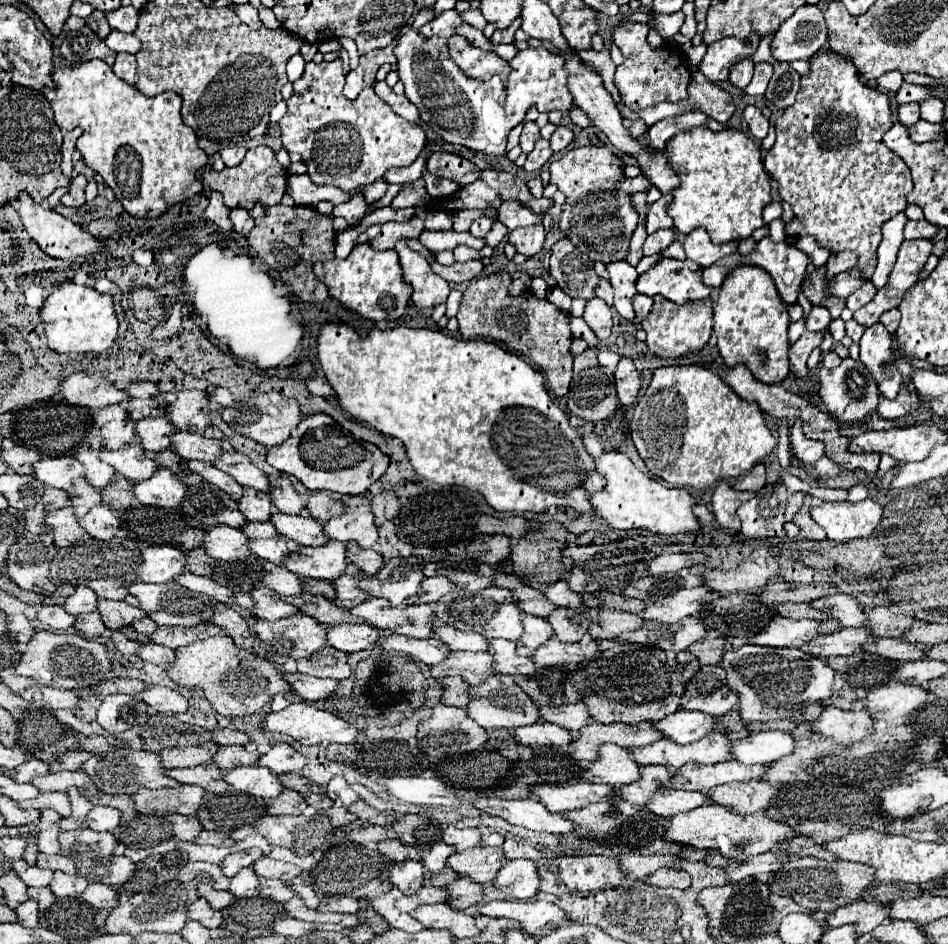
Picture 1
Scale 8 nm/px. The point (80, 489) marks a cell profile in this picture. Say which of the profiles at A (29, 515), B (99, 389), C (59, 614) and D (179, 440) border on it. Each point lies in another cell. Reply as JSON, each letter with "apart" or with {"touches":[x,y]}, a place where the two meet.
{"A":"apart","B":"apart","C":"apart","D":"apart"}

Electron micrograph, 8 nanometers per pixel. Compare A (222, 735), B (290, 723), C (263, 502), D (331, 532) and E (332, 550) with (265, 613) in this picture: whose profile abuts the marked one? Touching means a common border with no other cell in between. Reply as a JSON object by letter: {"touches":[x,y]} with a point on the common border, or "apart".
{"A":"apart","B":"apart","C":"apart","D":"apart","E":"apart"}

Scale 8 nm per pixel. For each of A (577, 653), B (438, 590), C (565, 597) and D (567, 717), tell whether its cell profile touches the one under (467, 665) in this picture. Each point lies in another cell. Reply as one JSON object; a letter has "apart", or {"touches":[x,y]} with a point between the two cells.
{"A":"apart","B":"apart","C":"apart","D":"apart"}

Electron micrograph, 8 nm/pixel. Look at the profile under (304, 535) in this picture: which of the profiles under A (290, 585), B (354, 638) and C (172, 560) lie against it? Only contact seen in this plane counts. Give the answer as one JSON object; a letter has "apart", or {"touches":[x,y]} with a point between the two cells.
{"A":"apart","B":"apart","C":"apart"}

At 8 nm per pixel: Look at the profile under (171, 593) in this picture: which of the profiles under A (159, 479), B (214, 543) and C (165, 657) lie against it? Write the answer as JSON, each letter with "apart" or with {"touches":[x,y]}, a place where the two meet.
{"A":"apart","B":"apart","C":"apart"}

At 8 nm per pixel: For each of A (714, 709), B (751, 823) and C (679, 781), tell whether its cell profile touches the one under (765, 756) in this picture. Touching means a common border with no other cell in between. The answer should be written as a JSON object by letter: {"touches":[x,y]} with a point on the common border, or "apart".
{"A":"apart","B":"apart","C":{"touches":[747,764]}}

